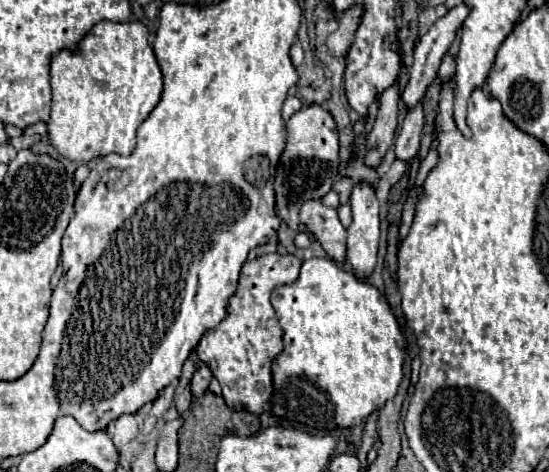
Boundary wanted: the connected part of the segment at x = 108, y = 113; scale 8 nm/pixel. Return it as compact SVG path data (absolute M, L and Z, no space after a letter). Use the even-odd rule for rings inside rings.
M100 21L78 45L78 53L60 51L50 65L52 83L52 113L48 123L48 139L56 151L72 161L88 163L108 153L130 155L136 149L136 129L148 119L152 109L162 97L162 71L158 67L152 45L148 43L150 31L140 21L114 23Z

